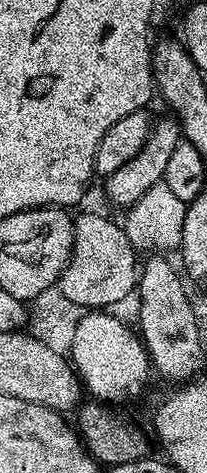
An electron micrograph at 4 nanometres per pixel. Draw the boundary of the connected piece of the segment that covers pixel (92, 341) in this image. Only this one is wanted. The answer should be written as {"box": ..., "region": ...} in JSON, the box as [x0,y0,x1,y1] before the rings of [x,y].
{"box":[70,312,150,404],"region":[[[84,312],[74,333],[70,361],[93,399],[105,404],[117,404],[127,398],[136,398],[144,390],[144,381],[150,375],[150,359],[144,340],[112,312]]]}

